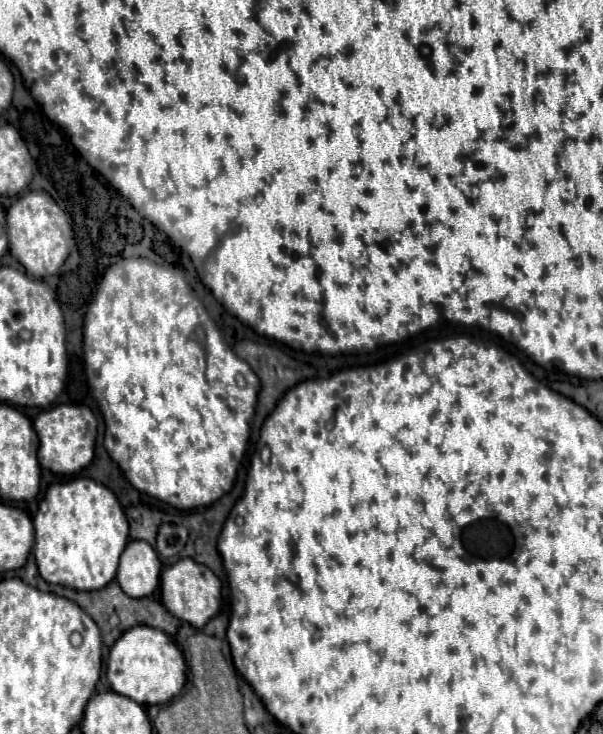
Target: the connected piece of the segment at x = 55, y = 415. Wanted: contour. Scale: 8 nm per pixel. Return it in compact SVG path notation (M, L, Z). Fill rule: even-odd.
M57 405L37 415L33 427L39 435L39 463L41 467L61 473L73 475L87 467L93 459L93 445L97 437L97 419L87 405Z

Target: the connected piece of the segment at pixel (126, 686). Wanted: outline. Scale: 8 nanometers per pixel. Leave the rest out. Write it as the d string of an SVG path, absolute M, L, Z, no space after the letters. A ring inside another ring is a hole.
M135 625L127 629L111 647L107 681L115 693L133 697L139 705L167 703L185 685L185 659L171 635L149 625Z

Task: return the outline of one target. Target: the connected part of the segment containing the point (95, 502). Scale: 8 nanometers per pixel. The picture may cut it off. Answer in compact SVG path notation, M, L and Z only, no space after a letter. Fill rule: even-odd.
M89 477L49 485L33 517L35 559L39 573L49 583L59 583L77 591L93 591L113 581L119 555L127 545L127 519L117 497Z

